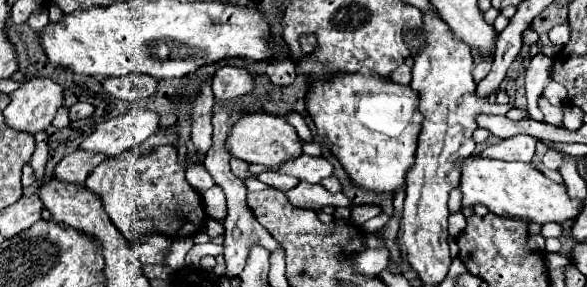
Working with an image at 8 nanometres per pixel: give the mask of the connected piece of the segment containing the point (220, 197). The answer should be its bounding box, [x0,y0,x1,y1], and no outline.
[203,185,227,219]

